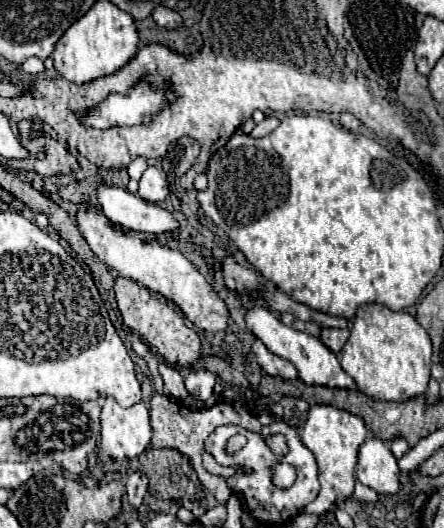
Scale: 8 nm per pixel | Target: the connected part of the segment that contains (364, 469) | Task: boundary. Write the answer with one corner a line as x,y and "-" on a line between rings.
373,436
359,448
357,480
377,494
397,494
401,488
397,458
389,446

